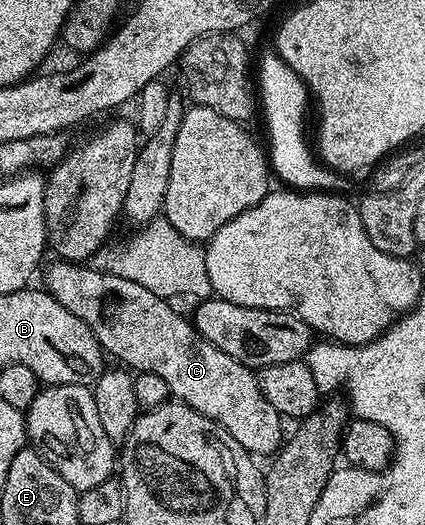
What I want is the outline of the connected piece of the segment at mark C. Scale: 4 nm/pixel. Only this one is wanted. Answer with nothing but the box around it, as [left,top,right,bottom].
[44,261,284,457]

